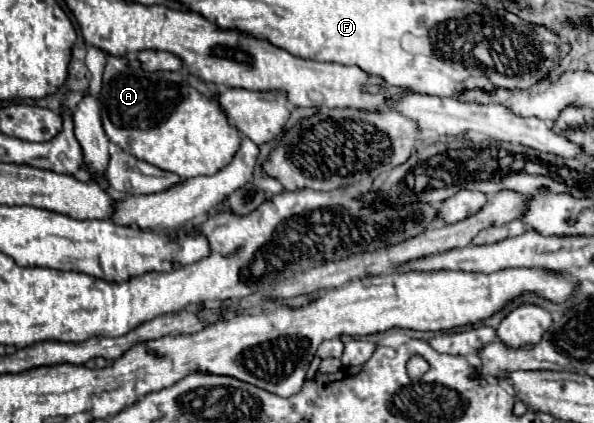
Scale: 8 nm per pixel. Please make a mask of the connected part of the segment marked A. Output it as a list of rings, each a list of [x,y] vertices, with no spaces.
[[[110,57],[102,75],[102,123],[108,139],[122,151],[184,179],[214,175],[240,147],[240,133],[212,101],[204,81],[178,71],[142,71],[134,57]]]

